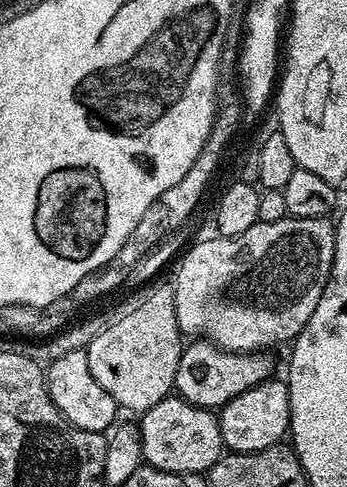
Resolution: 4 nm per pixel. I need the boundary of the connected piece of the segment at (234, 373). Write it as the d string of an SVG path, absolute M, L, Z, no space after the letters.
M204 340L190 341L182 349L173 390L176 397L182 398L190 406L206 408L226 406L235 396L239 396L239 392L247 392L247 388L258 386L272 375L269 373L273 370L273 356L269 352L236 354Z

